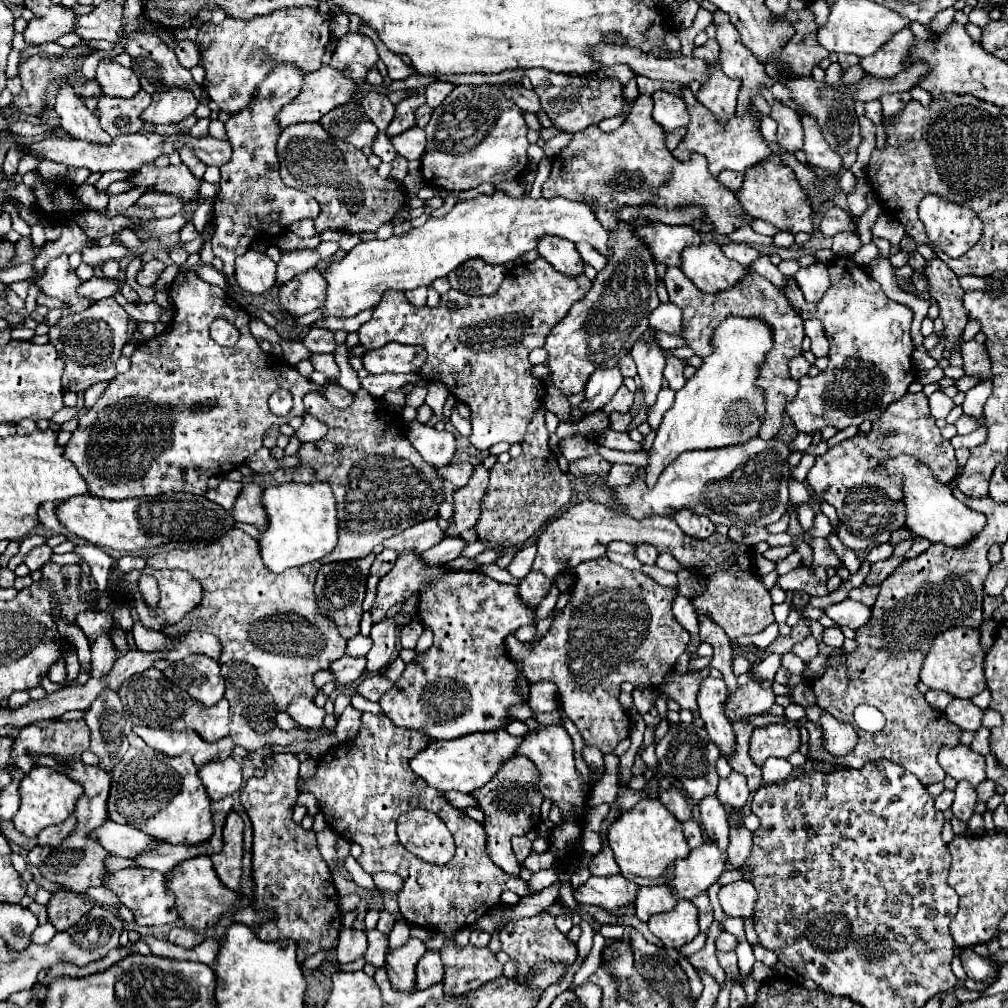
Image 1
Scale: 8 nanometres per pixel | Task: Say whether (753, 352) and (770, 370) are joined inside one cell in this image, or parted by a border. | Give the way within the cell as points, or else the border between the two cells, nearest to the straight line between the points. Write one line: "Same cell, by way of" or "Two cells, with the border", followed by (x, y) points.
Two cells, with the border (736, 317), (761, 320), (770, 326), (773, 334), (772, 349), (765, 355), (765, 360), (759, 367), (758, 375), (754, 382), (764, 395), (764, 409)

